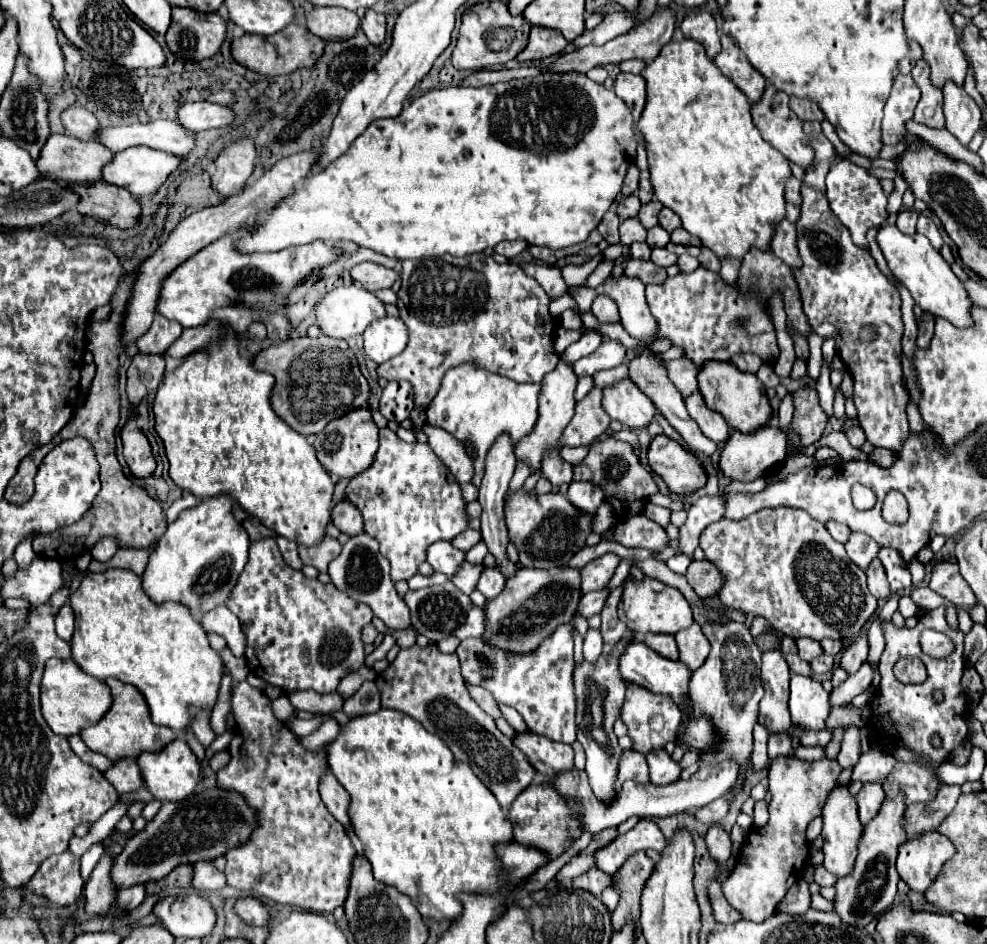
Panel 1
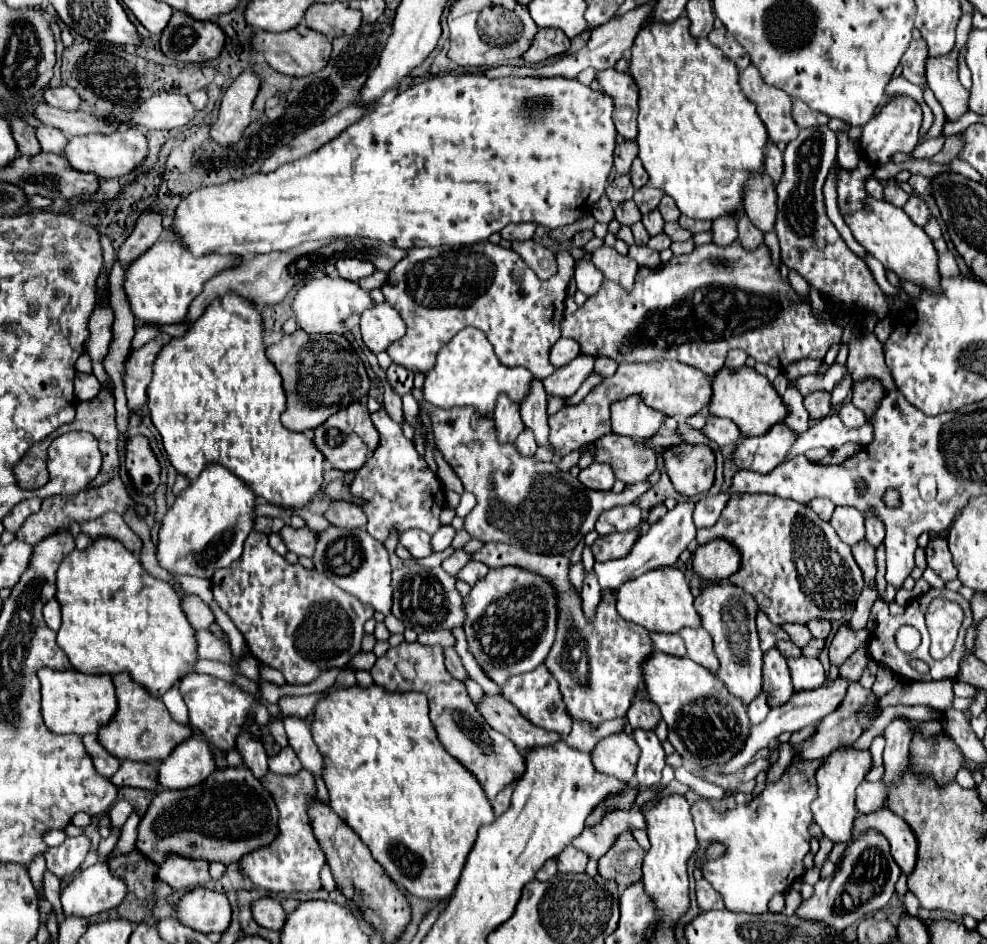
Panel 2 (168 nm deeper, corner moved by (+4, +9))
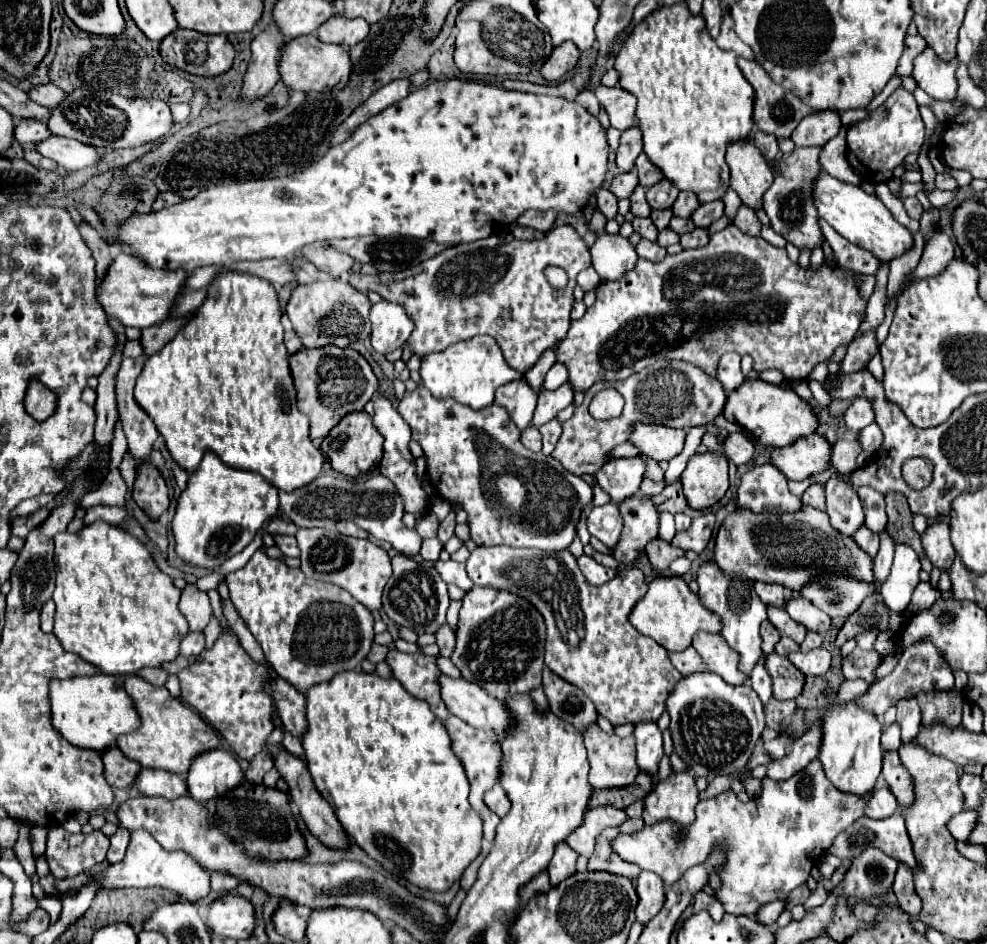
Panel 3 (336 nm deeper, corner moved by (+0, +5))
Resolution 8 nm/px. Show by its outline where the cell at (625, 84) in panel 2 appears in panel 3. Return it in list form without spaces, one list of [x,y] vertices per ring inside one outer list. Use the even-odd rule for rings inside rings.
[[[598,84],[594,88],[594,94],[600,102],[600,106],[606,110],[612,128],[616,130],[628,130],[634,126],[634,112],[636,112],[636,98],[628,94],[626,90],[614,86],[606,88]]]

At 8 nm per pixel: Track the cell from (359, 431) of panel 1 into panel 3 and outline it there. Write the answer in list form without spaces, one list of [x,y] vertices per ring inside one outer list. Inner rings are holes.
[[[352,412],[352,414],[346,414],[340,420],[340,424],[336,424],[330,430],[330,434],[322,442],[322,450],[326,452],[330,464],[336,472],[350,476],[350,478],[356,478],[356,476],[370,472],[374,468],[374,464],[376,466],[380,464],[380,460],[382,460],[382,436],[374,428],[372,418],[366,412]]]

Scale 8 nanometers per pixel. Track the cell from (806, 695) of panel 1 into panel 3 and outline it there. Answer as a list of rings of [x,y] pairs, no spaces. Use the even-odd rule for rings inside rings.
[[[812,648],[808,654],[794,652],[788,654],[788,660],[806,676],[822,676],[830,668],[830,652],[826,648]]]

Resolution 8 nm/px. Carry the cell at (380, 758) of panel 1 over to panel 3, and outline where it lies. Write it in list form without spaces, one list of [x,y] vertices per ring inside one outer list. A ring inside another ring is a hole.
[[[344,670],[336,674],[330,682],[320,682],[312,686],[306,692],[306,704],[308,704],[308,728],[302,736],[302,748],[306,756],[308,770],[312,774],[316,790],[322,794],[328,804],[334,806],[334,814],[338,822],[344,826],[344,832],[348,838],[352,838],[370,858],[378,860],[390,874],[398,878],[406,878],[408,882],[424,888],[424,890],[434,890],[434,892],[444,892],[448,890],[456,880],[460,880],[462,872],[468,868],[468,864],[480,854],[480,844],[482,844],[482,820],[480,816],[472,810],[468,802],[468,792],[470,784],[464,772],[464,766],[460,764],[460,758],[452,752],[452,740],[446,732],[446,728],[436,720],[428,704],[412,694],[408,694],[402,684],[394,678],[384,680],[378,674],[366,674],[366,672],[354,672],[354,670]]]

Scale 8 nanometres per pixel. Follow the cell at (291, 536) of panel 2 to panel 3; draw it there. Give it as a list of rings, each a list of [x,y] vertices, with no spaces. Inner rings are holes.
[[[272,534],[276,546],[282,550],[284,556],[292,556],[292,558],[298,558],[300,556],[300,550],[298,550],[298,544],[296,544],[296,538],[294,536],[280,536],[280,534]]]

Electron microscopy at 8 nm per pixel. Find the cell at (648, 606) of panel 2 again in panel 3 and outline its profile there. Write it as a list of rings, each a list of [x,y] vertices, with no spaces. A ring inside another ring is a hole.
[[[656,578],[650,582],[648,592],[644,600],[640,600],[632,614],[630,614],[632,626],[644,634],[654,638],[658,644],[662,644],[668,652],[682,652],[692,644],[692,636],[698,630],[718,634],[720,632],[720,616],[704,608],[698,600],[698,596],[688,588],[688,584],[682,578]]]

